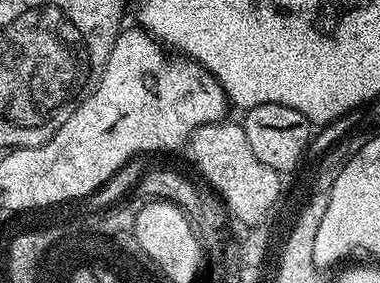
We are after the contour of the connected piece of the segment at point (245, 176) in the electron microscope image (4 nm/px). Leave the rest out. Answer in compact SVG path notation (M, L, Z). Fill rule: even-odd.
M211 122L195 130L188 141L190 156L198 167L198 172L222 195L230 212L242 224L258 224L267 219L267 209L271 208L278 191L277 180L251 155L245 127L238 124L217 124Z

